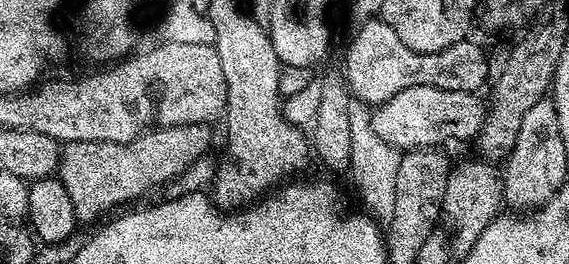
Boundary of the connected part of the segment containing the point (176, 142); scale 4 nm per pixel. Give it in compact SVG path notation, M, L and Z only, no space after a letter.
M160 126L131 142L68 142L59 156L57 178L63 182L76 215L95 218L114 206L123 206L150 190L166 187L211 146L211 134L202 126Z

